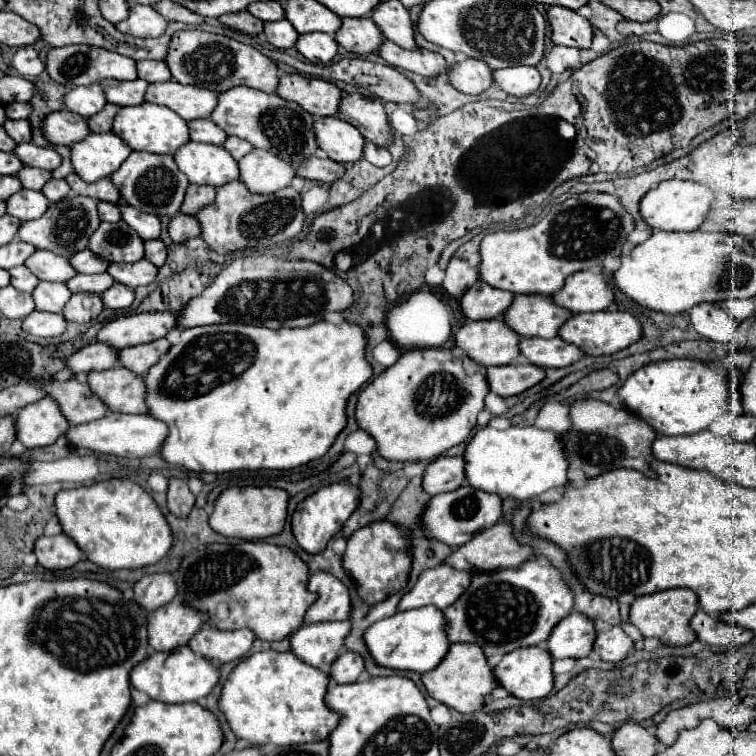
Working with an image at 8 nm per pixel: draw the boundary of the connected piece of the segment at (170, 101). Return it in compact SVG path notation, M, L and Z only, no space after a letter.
M176 81L154 83L148 87L144 101L164 105L178 113L184 121L210 117L216 101L216 93L198 89L196 85L178 85Z

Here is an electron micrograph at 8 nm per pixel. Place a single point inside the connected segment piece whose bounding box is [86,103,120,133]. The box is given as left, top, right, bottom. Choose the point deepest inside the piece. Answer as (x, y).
(100, 123)

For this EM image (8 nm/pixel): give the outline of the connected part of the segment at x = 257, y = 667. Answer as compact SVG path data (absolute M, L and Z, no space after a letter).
M292 651L252 653L230 673L222 689L220 711L228 719L236 737L250 741L252 745L298 745L322 741L328 739L340 721L340 715L324 701L328 683L328 673L306 665Z

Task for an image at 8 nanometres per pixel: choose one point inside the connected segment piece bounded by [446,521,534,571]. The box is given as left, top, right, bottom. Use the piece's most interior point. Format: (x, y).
(495, 548)

